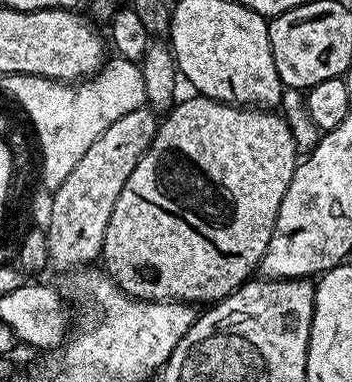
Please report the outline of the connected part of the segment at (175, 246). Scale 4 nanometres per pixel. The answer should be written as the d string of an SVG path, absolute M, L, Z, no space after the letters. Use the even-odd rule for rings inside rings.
M205 97L193 98L186 99L183 103L181 100L171 107L165 118L159 122L158 132L152 145L140 157L136 169L132 169L132 177L124 181L124 189L120 189L120 197L116 197L116 209L112 209L112 217L108 221L108 233L104 233L104 245L100 256L101 266L121 291L133 295L136 299L210 305L219 299L225 299L237 287L247 282L259 270L264 249L268 249L268 241L272 237L276 217L280 213L280 201L284 201L284 193L288 193L288 185L294 176L294 169L300 162L296 141L293 140L289 125L281 114L270 109L235 107Z

